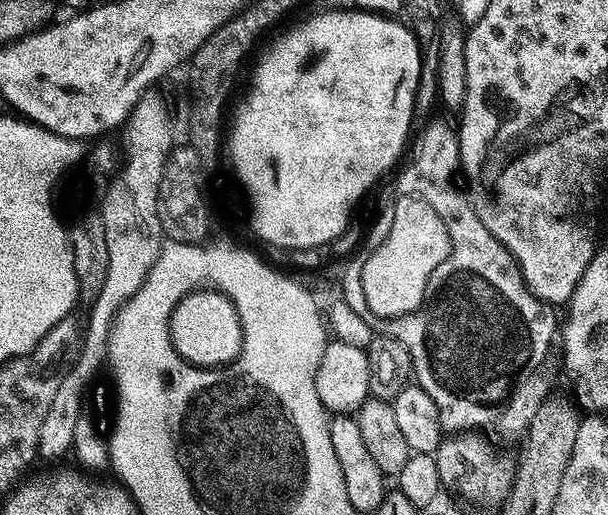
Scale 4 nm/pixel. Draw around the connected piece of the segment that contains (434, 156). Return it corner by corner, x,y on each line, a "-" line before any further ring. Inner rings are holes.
430,123
416,139
417,135
409,148
406,168
399,173
398,184
392,187
392,195
424,195
440,213
450,213
456,249
454,255
444,255
432,267
418,303
408,311
394,313
396,331
392,332
392,313
386,313
386,325
377,334
391,335
408,349
414,362
413,378
436,401
443,432
474,433
479,430
477,427
489,423
491,426
498,418
498,406
509,399
514,387
545,364
542,362
550,351
550,342
556,339
555,308
530,292
510,250
488,233
484,221
474,212
474,203
465,203
454,188
454,171
456,175
460,167
457,130
446,123

